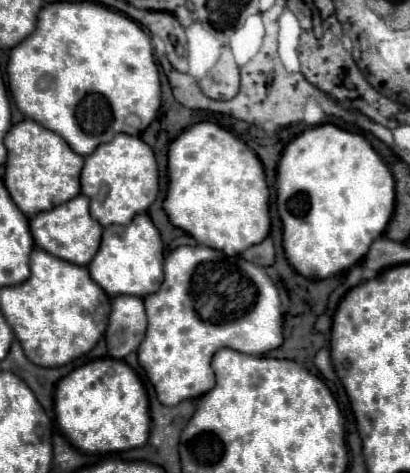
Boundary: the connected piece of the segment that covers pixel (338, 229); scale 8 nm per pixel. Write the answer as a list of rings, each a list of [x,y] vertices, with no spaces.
[[[324,123],[304,129],[284,147],[276,175],[276,205],[282,219],[282,247],[288,263],[304,277],[326,279],[360,263],[370,243],[384,233],[394,213],[394,177],[366,137]]]

